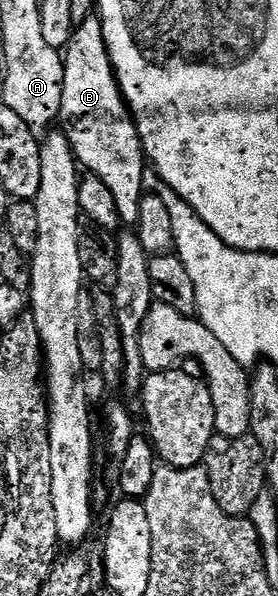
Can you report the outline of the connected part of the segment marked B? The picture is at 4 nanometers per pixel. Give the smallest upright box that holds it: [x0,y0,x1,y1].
[58,17,146,225]

